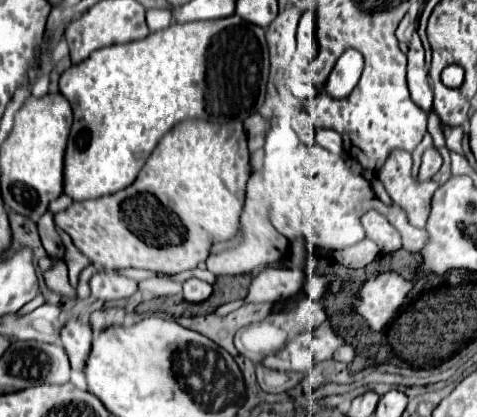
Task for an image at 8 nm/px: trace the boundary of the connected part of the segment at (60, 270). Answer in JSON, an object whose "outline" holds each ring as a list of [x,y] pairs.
{"outline":[[[55,258],[55,266],[49,270],[49,272],[43,272],[45,276],[45,282],[51,290],[63,294],[63,296],[75,296],[75,288],[69,284],[69,278],[67,278],[67,266],[61,258]]]}

